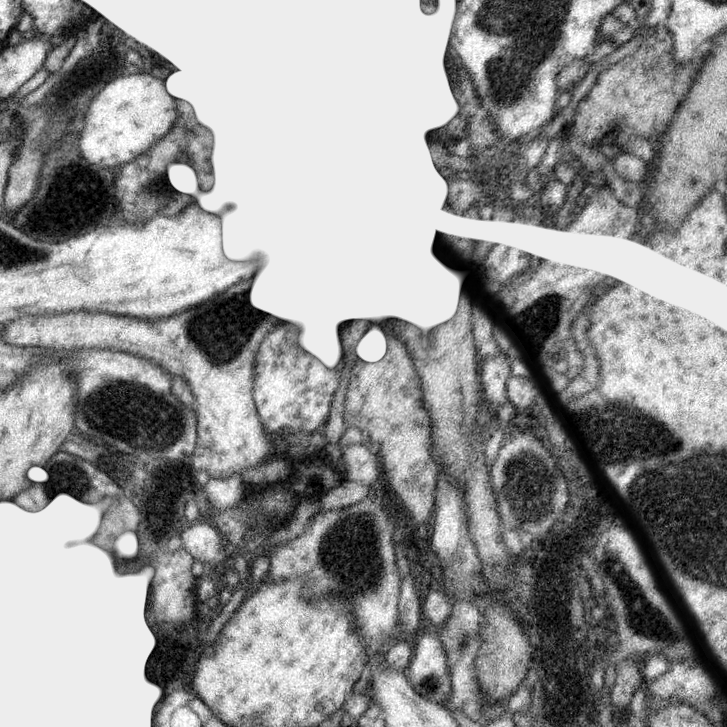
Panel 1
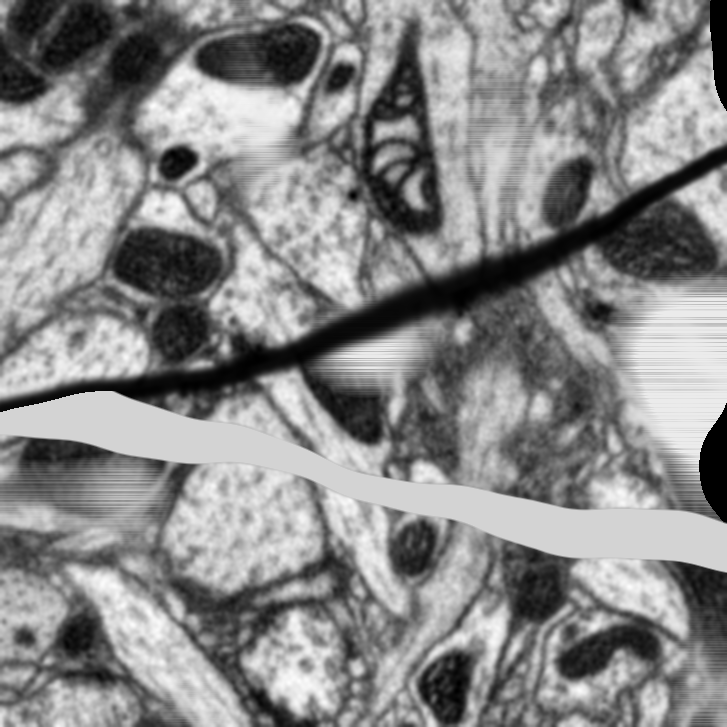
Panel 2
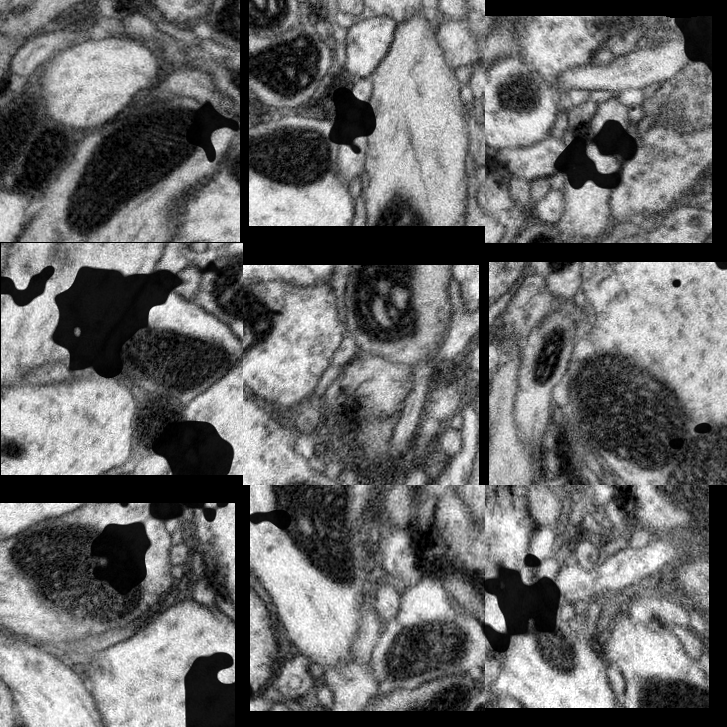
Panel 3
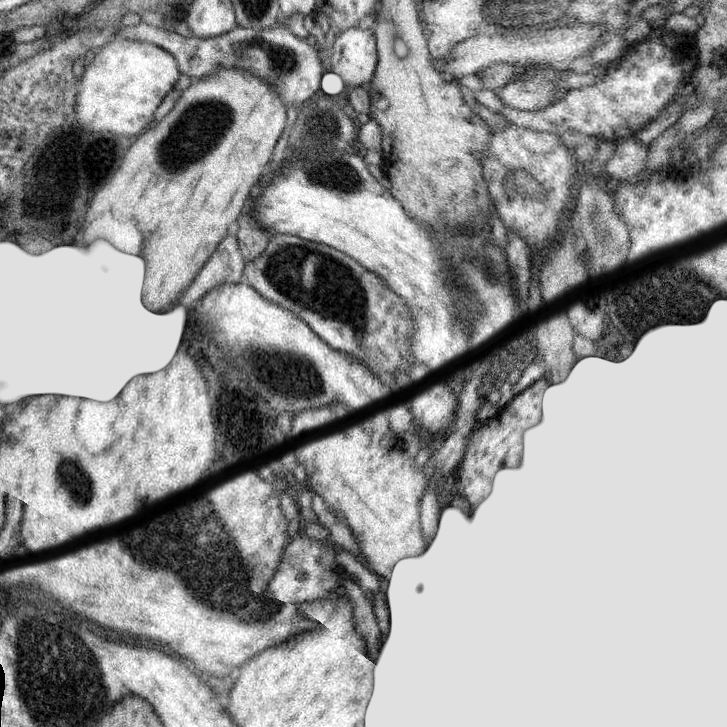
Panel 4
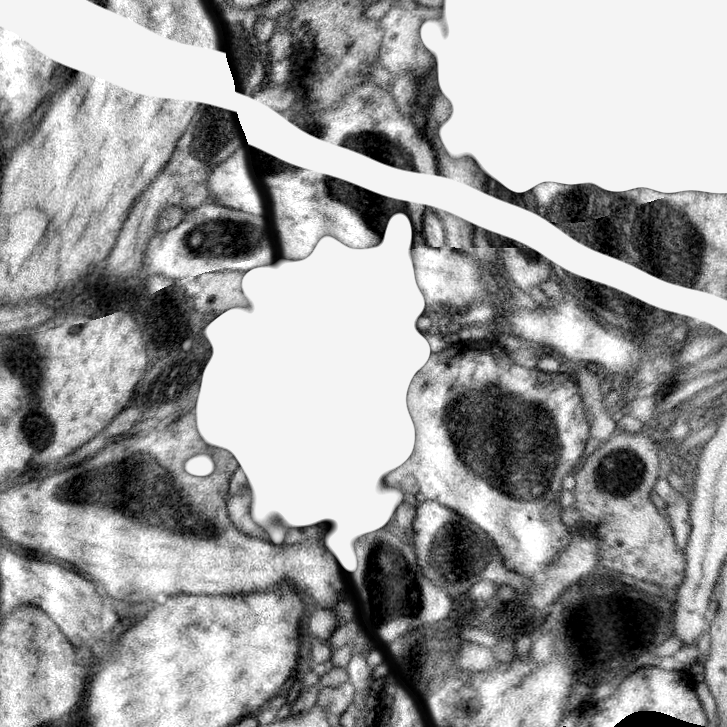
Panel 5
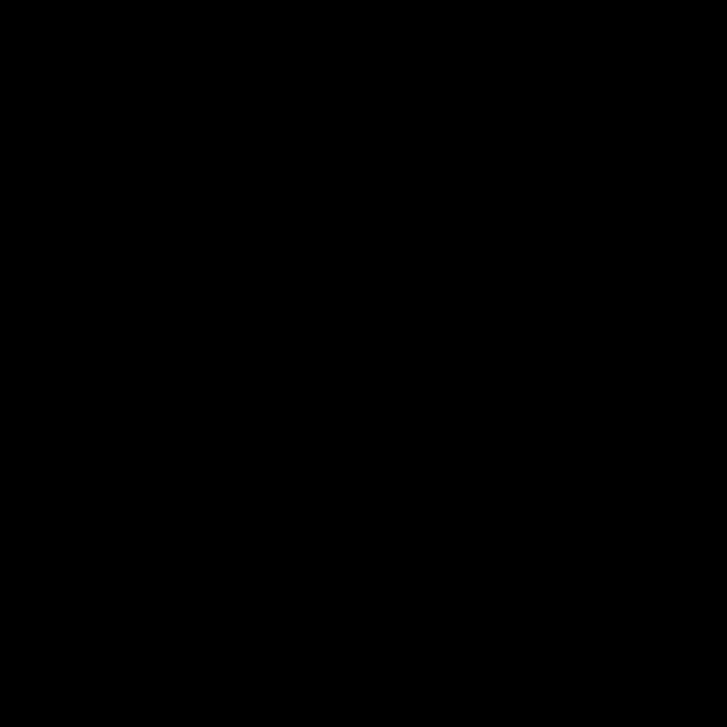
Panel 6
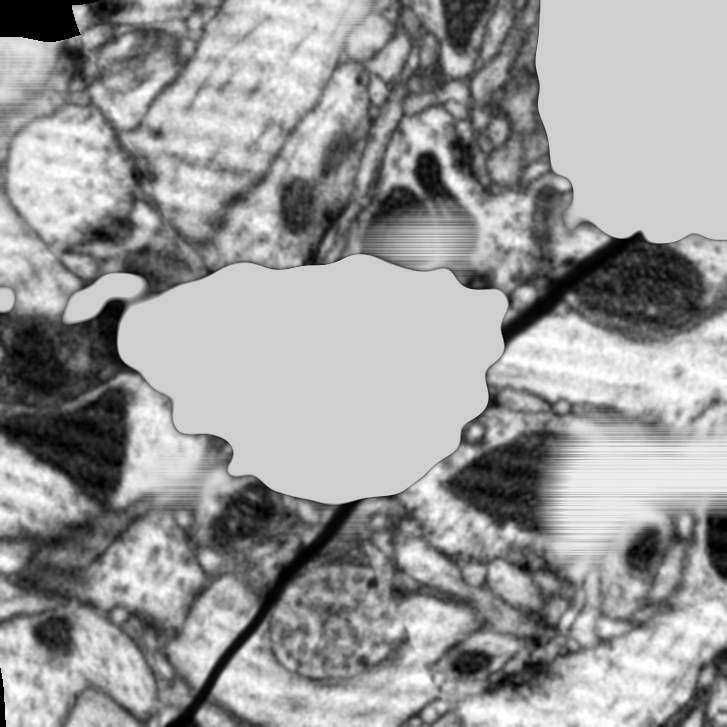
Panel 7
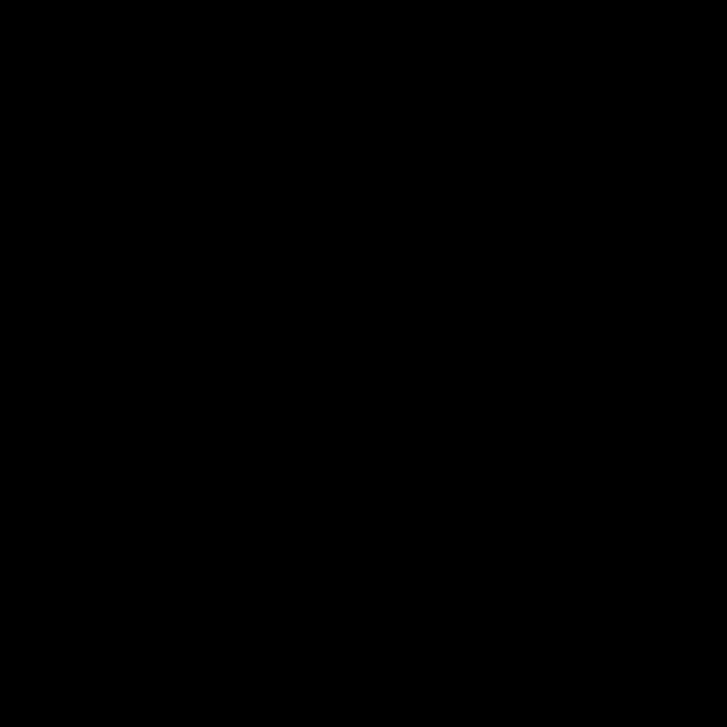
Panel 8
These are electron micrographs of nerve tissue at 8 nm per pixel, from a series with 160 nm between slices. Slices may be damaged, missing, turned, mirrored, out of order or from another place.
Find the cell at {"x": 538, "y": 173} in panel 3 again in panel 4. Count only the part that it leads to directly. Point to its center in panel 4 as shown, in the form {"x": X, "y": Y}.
{"x": 627, "y": 100}

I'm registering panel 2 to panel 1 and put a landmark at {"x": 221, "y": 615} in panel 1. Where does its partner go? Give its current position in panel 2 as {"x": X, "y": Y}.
{"x": 205, "y": 402}

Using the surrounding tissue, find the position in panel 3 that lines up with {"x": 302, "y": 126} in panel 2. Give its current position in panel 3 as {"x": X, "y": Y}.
{"x": 311, "y": 216}

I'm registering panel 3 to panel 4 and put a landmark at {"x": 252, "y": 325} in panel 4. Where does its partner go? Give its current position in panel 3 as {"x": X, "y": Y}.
{"x": 178, "y": 332}

